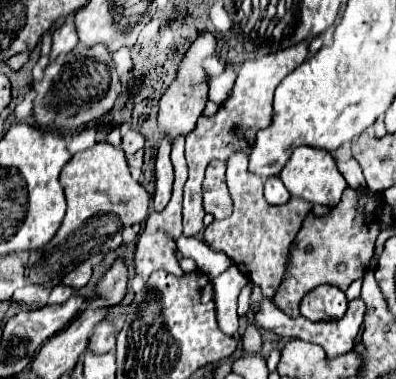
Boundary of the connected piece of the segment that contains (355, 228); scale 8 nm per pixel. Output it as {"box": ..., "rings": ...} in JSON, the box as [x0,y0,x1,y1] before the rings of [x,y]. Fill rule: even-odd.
{"box":[273,188,379,318],"rings":[[[347,188],[343,192],[341,202],[325,216],[313,216],[309,214],[295,236],[295,242],[291,246],[291,254],[287,258],[287,274],[283,274],[283,282],[279,284],[279,290],[275,292],[273,304],[279,306],[287,316],[297,318],[301,316],[299,304],[303,296],[313,290],[319,284],[331,284],[339,290],[347,290],[349,284],[357,278],[363,278],[365,270],[369,268],[369,260],[373,256],[375,240],[379,234],[377,220],[373,216],[359,214],[355,210],[355,200],[359,192],[353,188]],[[309,242],[317,242],[317,250],[305,252]]]}

